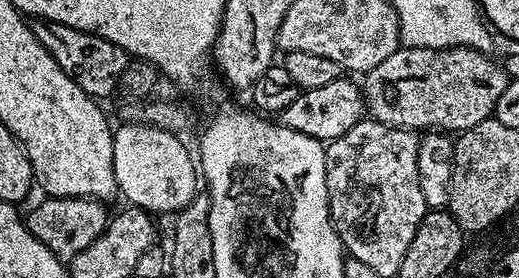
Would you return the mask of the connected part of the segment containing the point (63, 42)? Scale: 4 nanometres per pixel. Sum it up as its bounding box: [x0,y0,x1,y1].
[32,22,129,98]

